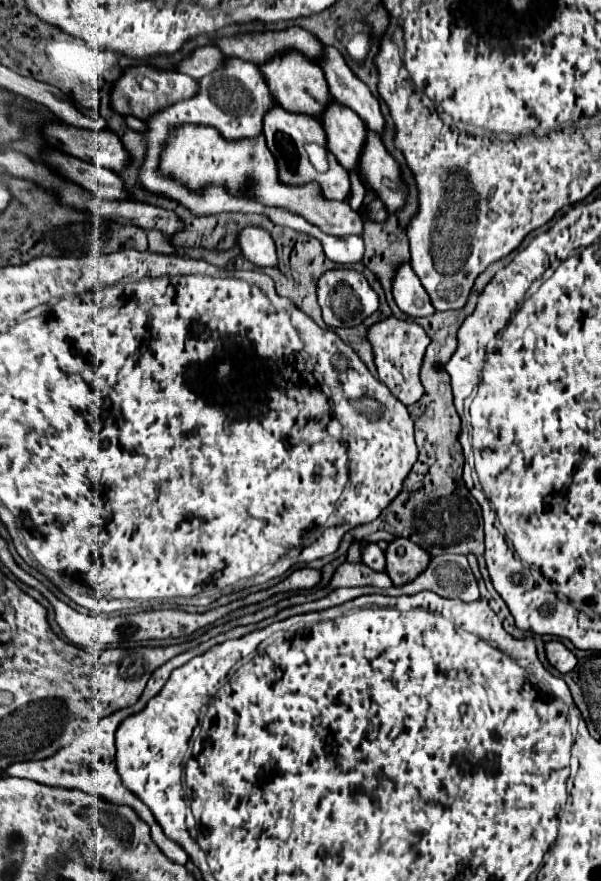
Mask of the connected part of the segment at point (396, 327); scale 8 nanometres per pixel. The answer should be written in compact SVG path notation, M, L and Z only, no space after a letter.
M389 315L369 327L367 341L371 343L375 367L379 371L379 379L391 389L391 393L403 405L413 405L415 401L419 401L423 395L423 387L419 381L419 367L421 367L425 347L429 345L429 337L423 331L423 327L413 321L401 321L393 315Z

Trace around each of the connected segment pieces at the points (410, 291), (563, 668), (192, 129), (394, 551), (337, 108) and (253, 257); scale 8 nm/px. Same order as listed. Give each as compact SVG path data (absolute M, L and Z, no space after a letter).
M399 263L393 269L393 297L399 309L411 317L429 317L435 313L429 293L421 287L421 281L409 267L409 263Z
M561 641L545 643L545 653L547 653L547 661L561 673L569 673L577 665L575 655Z
M185 123L169 131L169 139L163 145L159 171L165 177L183 181L189 191L203 191L209 185L225 187L233 197L249 195L267 207L281 207L305 217L311 225L317 225L323 233L345 237L361 235L361 215L355 213L347 201L325 199L317 183L287 185L279 179L279 169L273 153L269 151L263 133L253 139L225 139L215 127Z
M395 537L389 547L385 549L385 571L391 577L393 585L403 585L417 575L417 571L423 571L429 563L431 555L423 551L419 545L411 543L409 539Z
M329 103L319 115L327 133L327 151L337 157L345 169L357 167L357 155L365 141L365 125L361 117L341 103Z
M259 227L243 229L239 237L241 255L257 267L277 267L277 253L271 235Z

